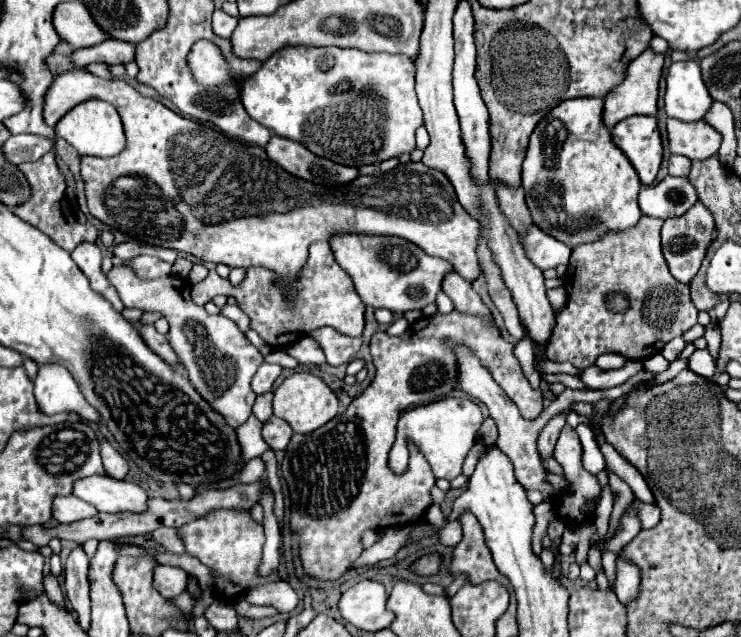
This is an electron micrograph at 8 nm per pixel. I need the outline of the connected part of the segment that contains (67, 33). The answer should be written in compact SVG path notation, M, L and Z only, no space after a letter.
M68 1L56 5L52 23L56 33L76 49L92 47L108 39L104 37L104 31L96 23L92 23L88 9L80 1Z

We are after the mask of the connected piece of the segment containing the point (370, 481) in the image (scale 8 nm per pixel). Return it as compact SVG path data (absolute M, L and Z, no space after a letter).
M452 311L448 315L432 315L432 317L418 319L410 323L406 333L400 337L390 337L384 331L374 333L370 349L372 349L372 363L376 367L376 375L370 387L366 387L364 393L358 395L340 417L334 417L332 421L328 421L326 425L318 427L312 433L294 435L288 443L288 449L282 461L282 475L288 481L290 497L292 497L290 525L294 531L300 533L300 557L302 557L302 565L306 573L318 579L338 579L360 557L362 531L404 525L404 513L412 517L408 523L422 519L422 515L432 503L430 489L434 487L436 477L428 461L422 457L422 453L418 453L420 449L414 443L408 445L410 465L404 475L394 475L388 469L388 463L386 463L388 451L394 443L394 429L396 429L398 417L404 409L414 407L416 403L424 405L424 403L444 399L458 387L458 359L456 359L454 349L460 345L468 347L480 359L480 363L490 371L494 381L504 389L508 399L512 399L518 405L524 419L534 419L540 415L540 411L544 409L542 391L534 389L526 381L518 365L518 359L512 353L514 347L500 337L500 331L496 325L486 327L476 317L468 317L468 315Z

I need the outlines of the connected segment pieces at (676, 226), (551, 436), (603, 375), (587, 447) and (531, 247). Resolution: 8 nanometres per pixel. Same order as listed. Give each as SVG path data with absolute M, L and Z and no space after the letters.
M696 201L696 205L692 205L686 215L664 221L662 253L664 253L664 259L666 259L668 269L674 279L678 279L680 283L690 283L690 279L698 273L698 269L702 265L702 259L706 255L706 249L708 249L712 237L714 237L712 213L708 209L704 209L704 205L700 201Z
M566 411L560 413L560 415L556 415L556 417L552 417L552 419L548 421L548 425L542 429L540 441L538 441L538 451L540 451L540 457L542 457L542 459L552 457L552 453L554 453L554 443L556 443L556 439L558 439L558 433L560 433L560 429L564 427L564 423L566 423Z
M626 361L624 367L620 369L612 369L612 371L602 371L596 365L584 369L584 373L580 375L580 379L590 387L590 389L610 389L610 387L618 387L624 385L630 377L634 377L636 373L644 371L644 363L642 361Z
M584 424L578 425L575 431L578 437L580 437L582 449L584 449L584 453L582 453L582 465L584 465L584 469L588 473L592 473L592 475L598 475L604 469L606 461L604 461L604 455L600 451L600 445L598 445L598 441L594 437L594 431L592 431L589 425Z
M530 225L524 237L524 251L538 269L556 269L558 265L568 265L572 253L570 247L556 241L554 237L548 237L534 225Z

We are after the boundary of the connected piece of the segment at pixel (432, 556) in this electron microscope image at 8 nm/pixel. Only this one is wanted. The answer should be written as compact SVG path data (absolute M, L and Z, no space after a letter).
M428 553L428 555L422 555L414 565L412 565L412 571L420 577L432 577L438 573L442 565L442 557L438 553Z

